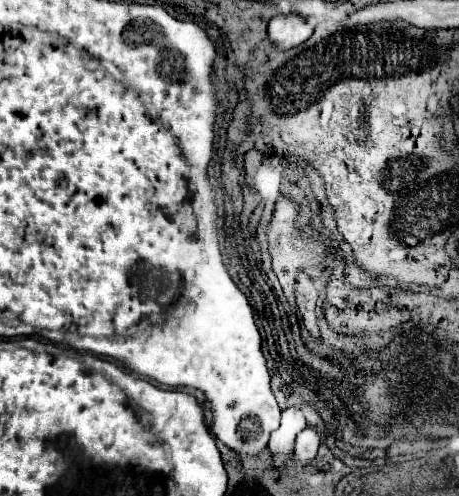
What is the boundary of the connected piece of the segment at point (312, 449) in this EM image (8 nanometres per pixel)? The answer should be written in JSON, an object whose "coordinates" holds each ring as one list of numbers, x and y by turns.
{"coordinates":[[307,425,299,435,297,435,297,443,295,443,295,459,299,463,309,463,319,449,321,437,317,433,317,427]]}

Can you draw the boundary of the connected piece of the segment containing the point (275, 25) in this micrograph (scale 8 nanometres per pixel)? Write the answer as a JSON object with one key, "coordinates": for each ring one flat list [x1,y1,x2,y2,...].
{"coordinates":[[295,11,287,15,277,15,269,23,269,37,273,43,277,43,277,47,295,47,297,43,307,41,311,35,313,25]]}

